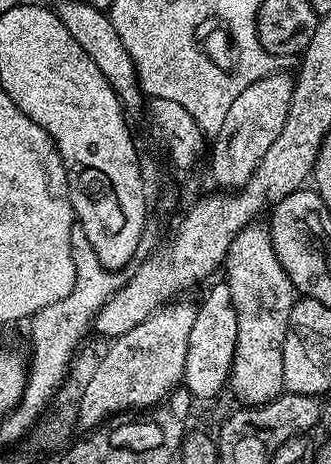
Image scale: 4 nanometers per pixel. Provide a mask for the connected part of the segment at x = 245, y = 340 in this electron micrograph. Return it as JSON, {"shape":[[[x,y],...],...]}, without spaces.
{"shape":[[[251,223],[243,227],[232,239],[226,253],[224,282],[231,289],[232,303],[236,309],[236,347],[234,362],[231,364],[229,388],[242,400],[246,407],[259,407],[275,401],[284,392],[284,339],[288,331],[288,319],[296,300],[296,290],[292,279],[284,271],[272,243],[269,224]]]}

